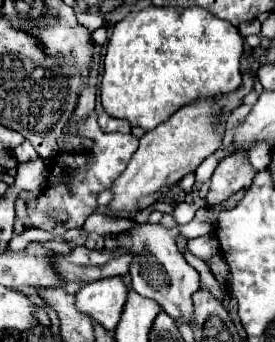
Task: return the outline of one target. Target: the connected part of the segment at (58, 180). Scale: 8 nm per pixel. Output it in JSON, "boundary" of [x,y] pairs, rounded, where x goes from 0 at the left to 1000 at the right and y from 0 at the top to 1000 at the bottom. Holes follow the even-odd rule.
{"boundary":[[[335,327],[327,339],[313,339],[298,357],[269,363],[255,374],[262,392],[276,398],[305,398],[335,409],[335,433],[313,450],[269,450],[269,444],[211,444],[189,468],[189,503],[182,503],[182,526],[167,538],[167,550],[153,556],[153,567],[131,585],[124,608],[102,608],[102,632],[87,643],[87,667],[145,667],[167,678],[189,678],[196,690],[233,684],[240,673],[262,667],[298,667],[313,637],[356,608],[356,567],[371,556],[393,556],[407,544],[407,532],[422,526],[422,515],[436,515],[444,497],[458,497],[458,480],[473,474],[480,450],[502,433],[502,404],[480,392],[385,392],[356,374],[349,357],[349,327]],[[189,608],[225,608],[255,626],[255,643],[240,655],[204,655],[189,649],[167,620]]]}

